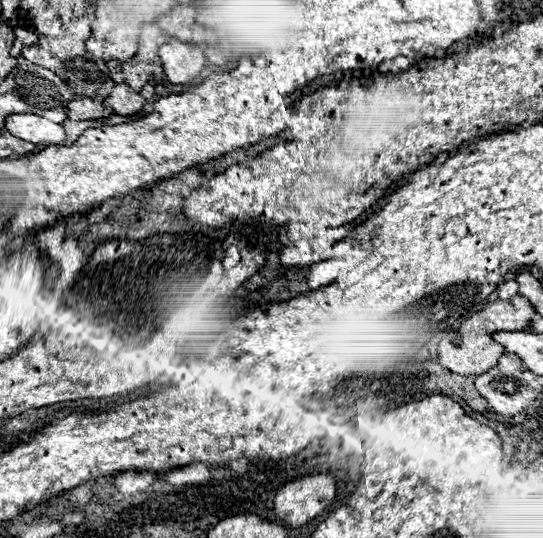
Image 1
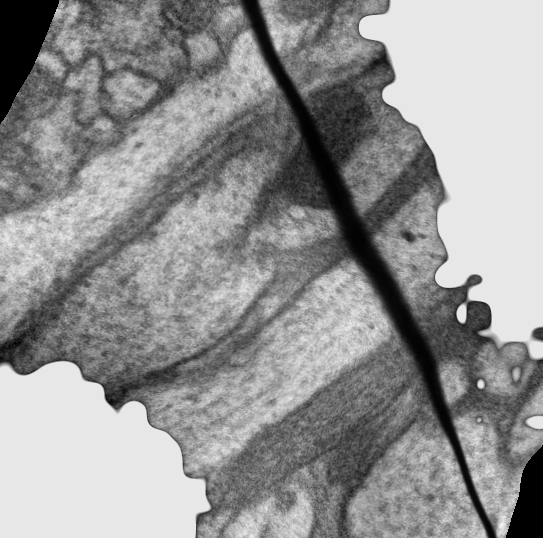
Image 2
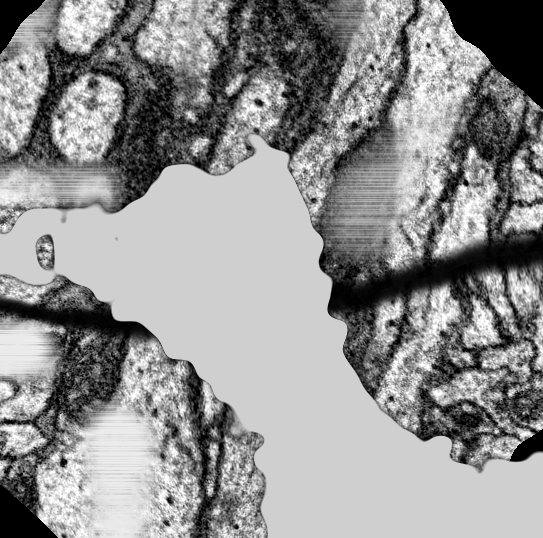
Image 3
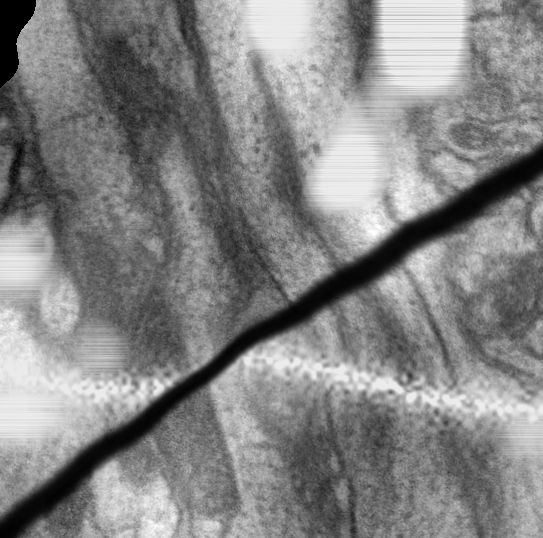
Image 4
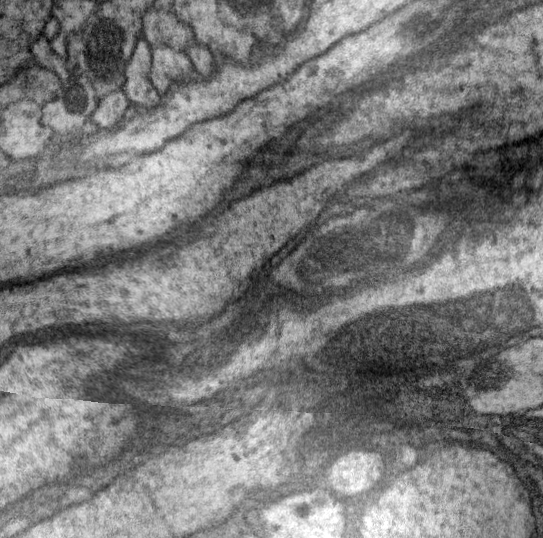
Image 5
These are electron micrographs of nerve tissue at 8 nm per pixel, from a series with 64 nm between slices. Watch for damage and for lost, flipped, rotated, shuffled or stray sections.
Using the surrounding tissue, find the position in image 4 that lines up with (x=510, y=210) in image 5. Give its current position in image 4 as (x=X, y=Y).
(x=298, y=511)

